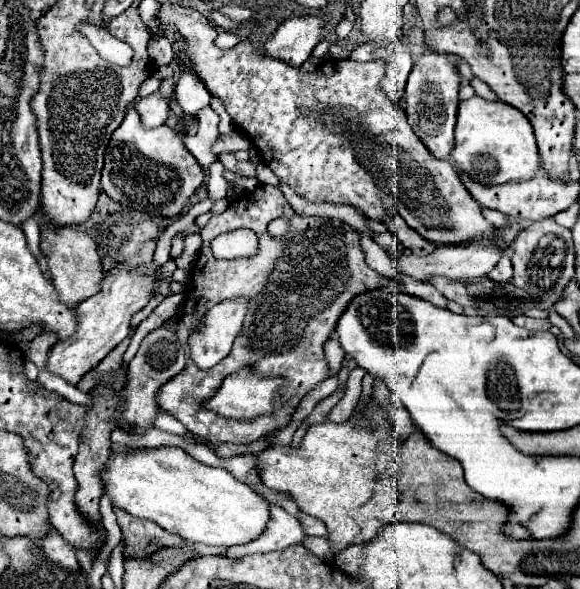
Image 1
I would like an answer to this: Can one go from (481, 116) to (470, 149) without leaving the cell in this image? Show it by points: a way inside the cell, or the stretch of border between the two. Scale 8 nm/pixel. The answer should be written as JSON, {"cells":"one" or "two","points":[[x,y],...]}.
{"cells":"one","points":[[481,133]]}

